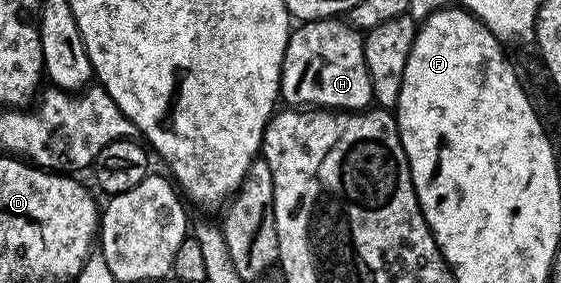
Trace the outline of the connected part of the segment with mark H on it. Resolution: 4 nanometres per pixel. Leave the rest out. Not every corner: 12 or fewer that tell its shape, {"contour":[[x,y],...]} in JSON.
{"contour":[[301,22],[281,65],[293,108],[373,102],[362,31]]}

